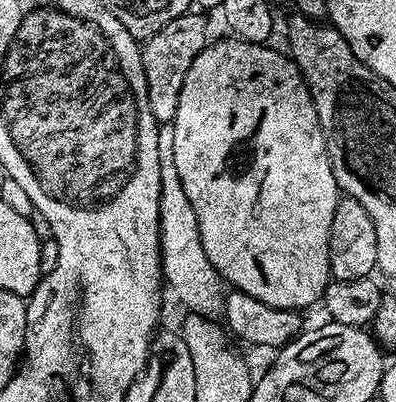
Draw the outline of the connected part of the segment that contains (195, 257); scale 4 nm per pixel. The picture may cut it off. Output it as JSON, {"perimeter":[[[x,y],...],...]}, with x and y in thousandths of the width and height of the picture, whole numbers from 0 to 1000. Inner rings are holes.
{"perimeter":[[[434,306],[399,313],[402,341],[402,582],[407,585],[407,682],[419,716],[437,721],[437,734],[460,754],[470,776],[508,781],[523,794],[545,796],[566,776],[571,726],[558,724],[563,697],[558,682],[523,649],[523,629],[513,629],[513,600],[503,590],[503,555],[492,550],[492,520],[482,520],[482,500],[472,500],[472,480],[462,480],[462,460],[452,450],[452,430],[442,430],[437,363],[442,361],[442,321]]]}

